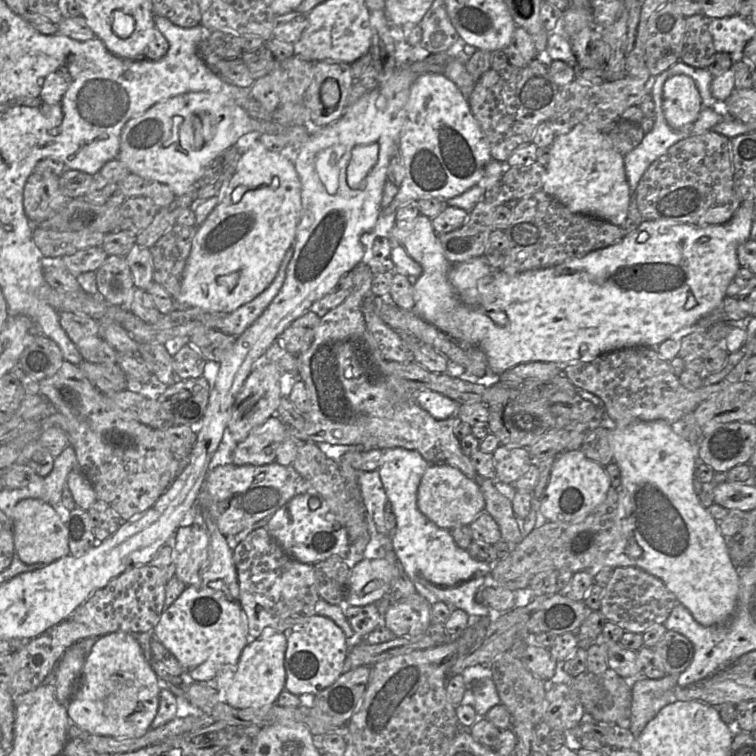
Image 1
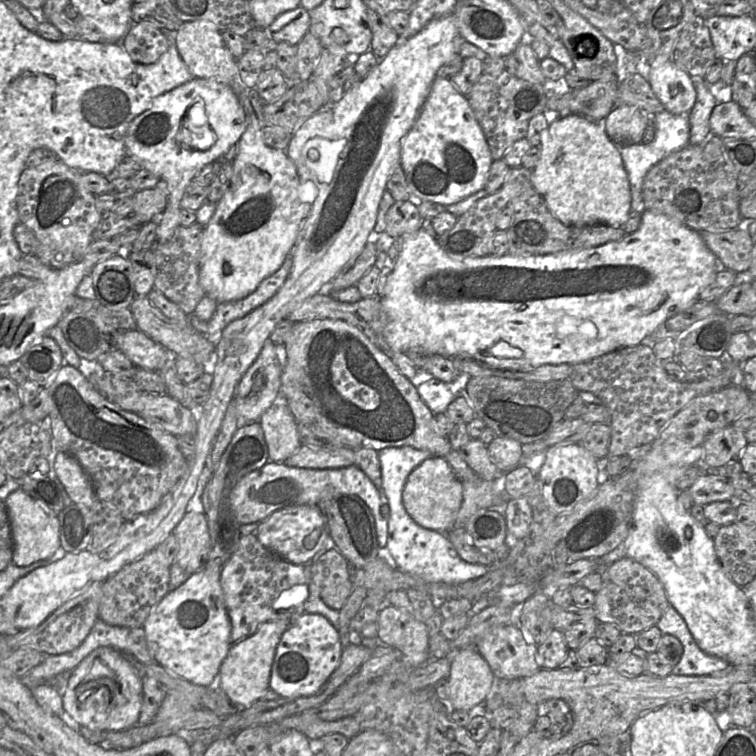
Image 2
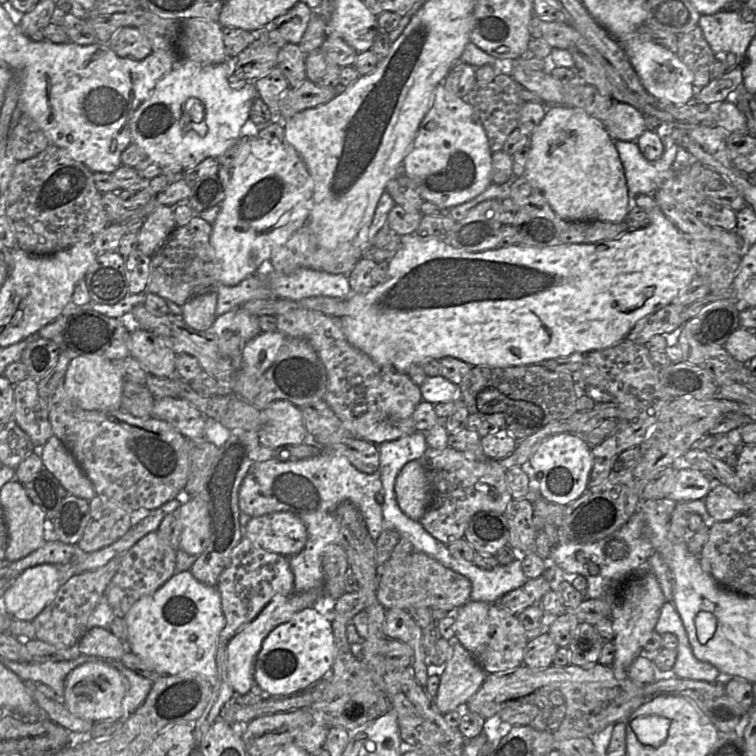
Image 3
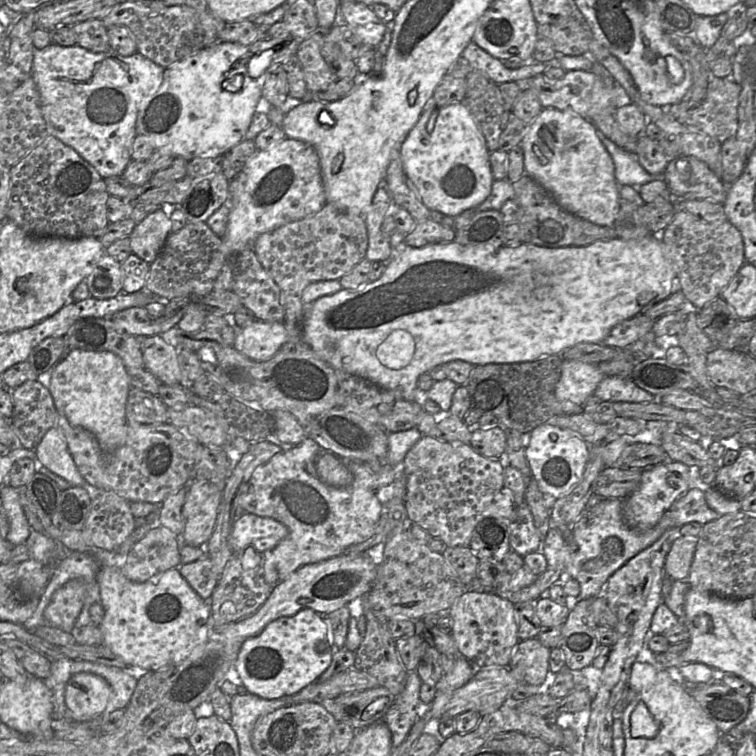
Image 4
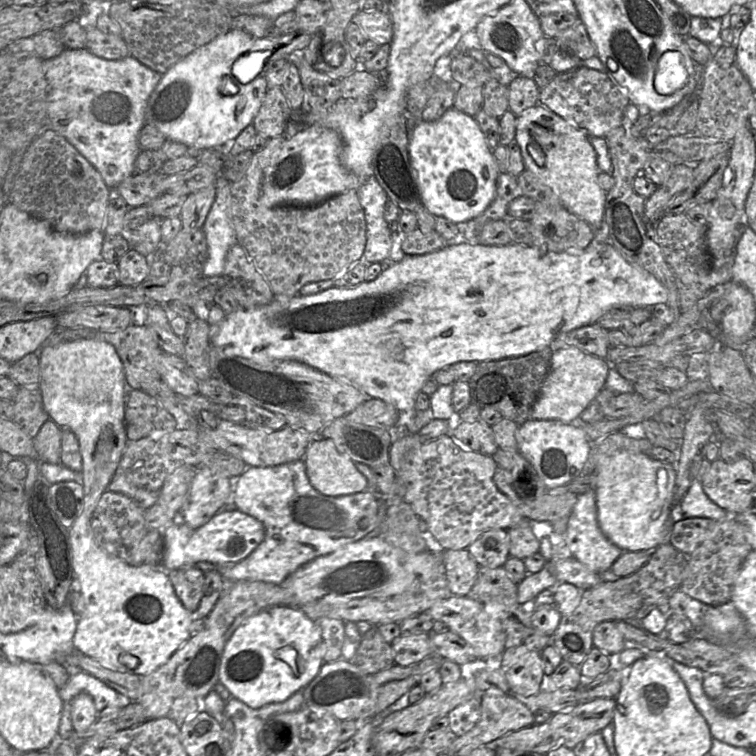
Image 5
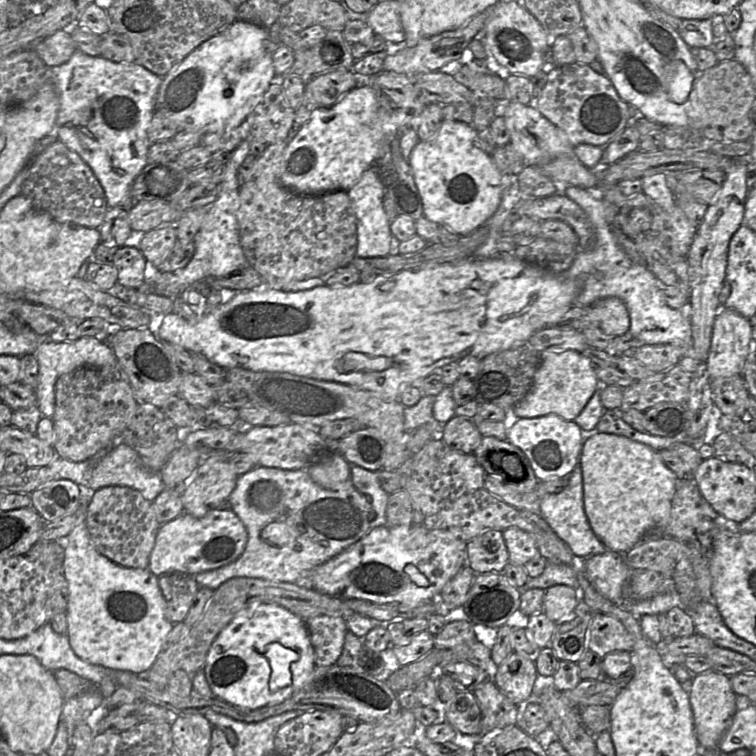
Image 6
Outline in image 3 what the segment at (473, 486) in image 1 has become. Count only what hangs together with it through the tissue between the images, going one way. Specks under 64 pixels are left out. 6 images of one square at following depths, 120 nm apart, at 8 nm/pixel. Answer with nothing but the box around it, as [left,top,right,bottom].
[395,460,432,521]

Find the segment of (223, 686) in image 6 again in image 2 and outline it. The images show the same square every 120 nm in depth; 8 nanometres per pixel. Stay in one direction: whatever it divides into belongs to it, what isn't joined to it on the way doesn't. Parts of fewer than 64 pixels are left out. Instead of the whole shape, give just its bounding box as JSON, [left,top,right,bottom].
[270,613,342,697]

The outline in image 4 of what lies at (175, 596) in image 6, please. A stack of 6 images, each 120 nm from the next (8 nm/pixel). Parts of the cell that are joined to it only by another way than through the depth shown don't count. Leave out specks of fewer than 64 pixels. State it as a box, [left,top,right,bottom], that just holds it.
[178,557,219,600]

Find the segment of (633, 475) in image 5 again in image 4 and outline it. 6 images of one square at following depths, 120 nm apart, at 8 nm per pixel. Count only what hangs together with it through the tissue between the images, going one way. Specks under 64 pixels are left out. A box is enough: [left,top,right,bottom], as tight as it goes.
[623,462,690,529]

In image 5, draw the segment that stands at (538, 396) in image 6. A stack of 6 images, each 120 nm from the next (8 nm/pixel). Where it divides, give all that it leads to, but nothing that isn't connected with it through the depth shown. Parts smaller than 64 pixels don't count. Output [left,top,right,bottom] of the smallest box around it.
[530,347,612,423]

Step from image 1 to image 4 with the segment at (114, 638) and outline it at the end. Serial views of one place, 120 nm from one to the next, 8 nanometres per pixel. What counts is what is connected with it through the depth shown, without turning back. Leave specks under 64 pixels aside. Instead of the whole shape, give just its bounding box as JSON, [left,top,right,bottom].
[65,672,111,721]

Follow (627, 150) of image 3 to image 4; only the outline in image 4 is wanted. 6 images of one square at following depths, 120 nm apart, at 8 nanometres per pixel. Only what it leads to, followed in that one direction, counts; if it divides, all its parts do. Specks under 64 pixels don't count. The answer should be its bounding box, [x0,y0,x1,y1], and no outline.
[597,130,663,188]

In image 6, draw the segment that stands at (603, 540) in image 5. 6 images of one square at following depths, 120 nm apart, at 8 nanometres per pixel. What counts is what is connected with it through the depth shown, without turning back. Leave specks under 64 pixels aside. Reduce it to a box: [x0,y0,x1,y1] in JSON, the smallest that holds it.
[540,464,607,558]

